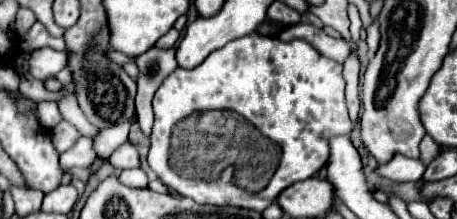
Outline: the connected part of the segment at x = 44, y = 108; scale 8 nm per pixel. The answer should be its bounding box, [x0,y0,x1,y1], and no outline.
[37,102,63,129]

